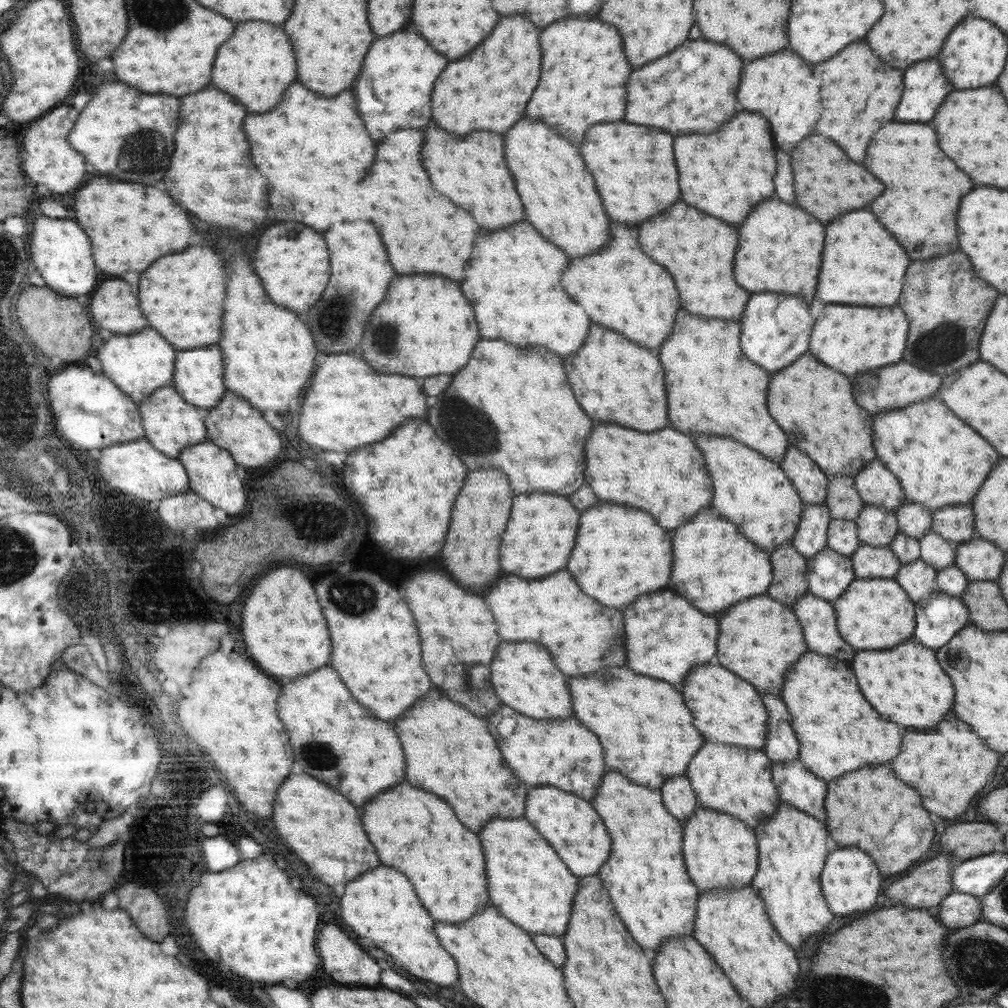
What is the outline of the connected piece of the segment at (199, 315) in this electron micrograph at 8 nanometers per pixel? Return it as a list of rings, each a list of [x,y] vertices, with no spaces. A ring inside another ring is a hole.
[[[190,248],[180,254],[168,254],[166,258],[158,258],[150,270],[140,276],[142,286],[142,310],[146,310],[146,318],[150,318],[150,326],[159,334],[166,334],[176,350],[186,350],[201,346],[217,344],[222,340],[225,318],[222,320],[222,302],[226,294],[226,276],[222,258],[210,248]]]

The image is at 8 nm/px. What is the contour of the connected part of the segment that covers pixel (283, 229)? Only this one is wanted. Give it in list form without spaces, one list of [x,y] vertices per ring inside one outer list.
[[[284,222],[276,224],[260,240],[256,250],[258,274],[266,278],[265,291],[278,302],[278,306],[286,306],[294,312],[308,312],[327,290],[330,278],[330,264],[328,264],[328,248],[322,234],[314,232],[312,228],[300,222]]]

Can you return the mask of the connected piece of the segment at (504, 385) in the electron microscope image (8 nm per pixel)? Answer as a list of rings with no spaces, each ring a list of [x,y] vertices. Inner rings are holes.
[[[482,340],[473,351],[474,358],[470,357],[468,364],[462,367],[460,372],[451,375],[452,380],[447,384],[444,389],[444,400],[436,400],[436,404],[430,408],[428,414],[428,422],[434,422],[434,426],[438,426],[438,434],[442,434],[442,438],[446,438],[446,442],[450,442],[450,446],[454,446],[454,450],[458,450],[458,454],[462,454],[462,462],[466,462],[466,466],[470,466],[470,470],[480,470],[480,468],[498,468],[498,470],[506,470],[506,474],[510,474],[510,482],[514,482],[514,490],[518,490],[518,494],[524,492],[554,492],[554,494],[562,494],[568,496],[572,492],[576,492],[582,484],[584,484],[584,440],[592,430],[592,420],[584,414],[584,410],[578,406],[570,384],[568,384],[568,372],[564,370],[564,362],[560,356],[554,352],[546,350],[546,347],[528,347],[522,350],[522,347],[514,346],[508,341],[498,340]],[[570,454],[576,458],[576,466],[552,466],[558,464],[558,456]]]

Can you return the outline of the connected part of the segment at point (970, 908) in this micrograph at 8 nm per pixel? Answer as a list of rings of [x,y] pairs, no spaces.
[[[953,891],[933,910],[933,915],[946,928],[963,929],[983,920],[981,899]]]

